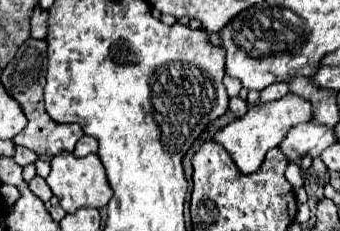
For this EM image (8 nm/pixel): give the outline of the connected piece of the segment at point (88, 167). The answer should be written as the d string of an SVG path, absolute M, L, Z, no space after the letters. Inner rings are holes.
M65 152L65 156L53 158L51 160L51 172L47 176L47 184L49 184L51 192L59 198L61 208L69 214L75 212L77 208L83 208L83 206L105 208L113 196L113 190L107 182L107 176L105 176L105 168L103 168L97 154L75 158L73 152ZM97 204L105 204L105 206L97 206Z

